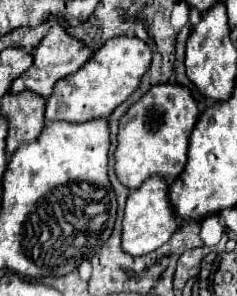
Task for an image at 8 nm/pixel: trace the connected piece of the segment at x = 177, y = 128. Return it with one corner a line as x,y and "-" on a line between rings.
167,82
147,90
135,104
129,106
129,110
123,114
119,122
115,148
117,180
129,190
135,190
149,176
161,176
167,182
179,178
187,162
189,134
195,128
197,118
199,108
189,88

